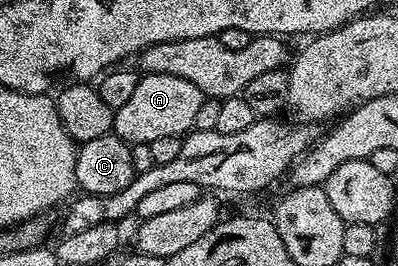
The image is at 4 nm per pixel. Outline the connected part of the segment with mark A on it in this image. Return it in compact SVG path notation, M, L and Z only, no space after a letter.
M156 72L140 75L137 90L133 90L125 106L114 109L114 135L130 145L137 142L151 144L157 138L184 137L194 129L197 110L201 110L204 99L202 90L193 86L193 82L185 82L185 78Z

